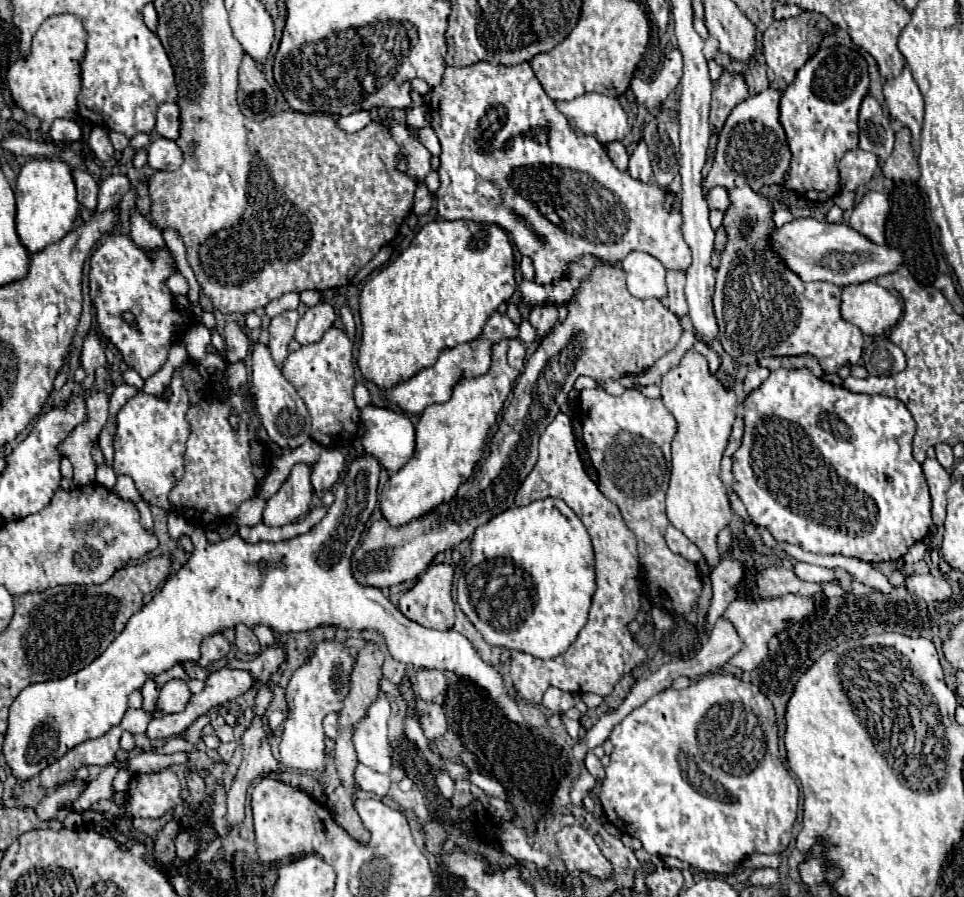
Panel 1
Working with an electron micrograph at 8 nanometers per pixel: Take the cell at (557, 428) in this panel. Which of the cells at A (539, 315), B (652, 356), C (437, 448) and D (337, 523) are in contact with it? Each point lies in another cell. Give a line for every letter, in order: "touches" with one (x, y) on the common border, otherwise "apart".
A: apart
B: touches (537, 457)
C: apart
D: touches (518, 692)

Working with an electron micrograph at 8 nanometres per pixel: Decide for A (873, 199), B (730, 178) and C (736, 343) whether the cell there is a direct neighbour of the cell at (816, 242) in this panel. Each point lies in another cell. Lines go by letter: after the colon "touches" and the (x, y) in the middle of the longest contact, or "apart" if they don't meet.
A: touches (863, 234)
B: apart
C: touches (795, 272)

